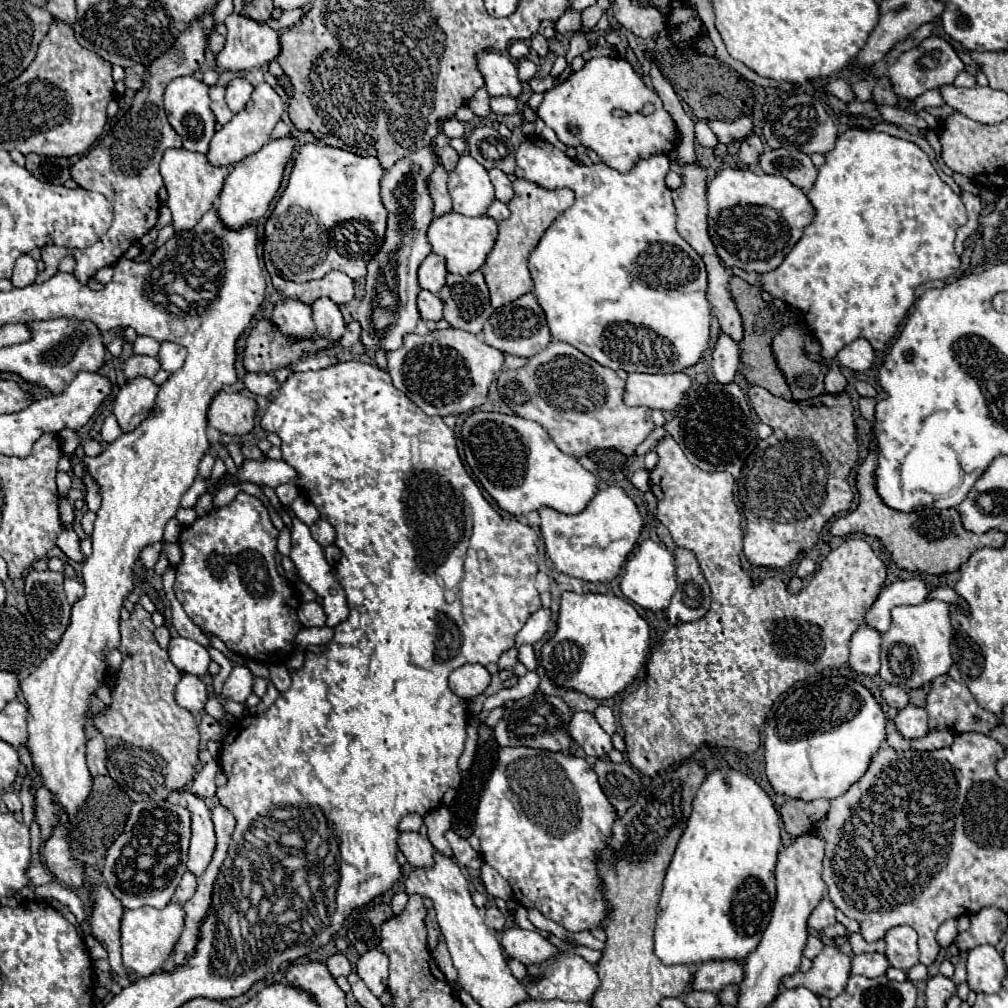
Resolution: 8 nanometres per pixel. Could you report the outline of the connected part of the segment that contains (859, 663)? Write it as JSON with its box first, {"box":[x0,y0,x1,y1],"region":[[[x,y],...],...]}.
{"box":[850,628,880,676],"region":[[[858,628],[850,640],[850,668],[864,676],[876,676],[880,668],[880,634]]]}

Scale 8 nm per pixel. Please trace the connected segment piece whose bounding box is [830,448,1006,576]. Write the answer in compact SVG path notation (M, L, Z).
M874 448L870 450L870 456L858 466L856 470L856 490L858 490L858 508L848 512L846 516L840 516L834 520L830 526L832 536L850 536L854 532L874 536L882 542L882 546L890 552L892 560L896 562L898 568L908 570L908 572L926 572L932 576L956 572L966 558L978 550L978 548L1002 548L1006 542L1004 532L986 532L986 534L970 534L968 530L962 528L960 516L954 508L948 510L922 510L922 512L898 512L888 508L876 494L874 490Z

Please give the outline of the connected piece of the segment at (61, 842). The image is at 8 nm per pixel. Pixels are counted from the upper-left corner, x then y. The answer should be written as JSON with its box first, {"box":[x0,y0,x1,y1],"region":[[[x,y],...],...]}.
{"box":[44,826,84,888],"region":[[[58,826],[58,834],[50,838],[50,842],[44,844],[44,858],[48,870],[58,878],[62,884],[70,888],[78,888],[84,884],[84,870],[78,862],[72,860],[70,850],[68,850],[68,840],[66,840],[66,826]]]}

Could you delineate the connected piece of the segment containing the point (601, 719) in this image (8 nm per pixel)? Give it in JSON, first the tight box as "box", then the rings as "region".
{"box":[594,706,616,736],"region":[[[598,706],[598,710],[594,712],[594,716],[596,716],[598,724],[602,726],[602,730],[606,734],[612,736],[616,732],[616,718],[614,718],[614,714],[612,714],[612,710],[608,706]]]}

